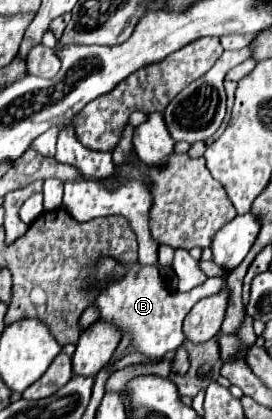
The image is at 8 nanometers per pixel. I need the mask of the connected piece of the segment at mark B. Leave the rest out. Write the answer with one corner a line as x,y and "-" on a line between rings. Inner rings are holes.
110,255
96,259
90,269
90,281
86,281
86,289
96,295
92,305
100,311
98,319
118,327
120,335
130,339
128,345
132,347
132,351
150,359
148,365
156,365
168,351
184,343
182,321
188,315
190,307
194,307
196,301
208,295
216,295
222,287
222,277
208,277
202,285
194,287
188,293
170,291
166,279
154,265
142,265
140,261
128,265

